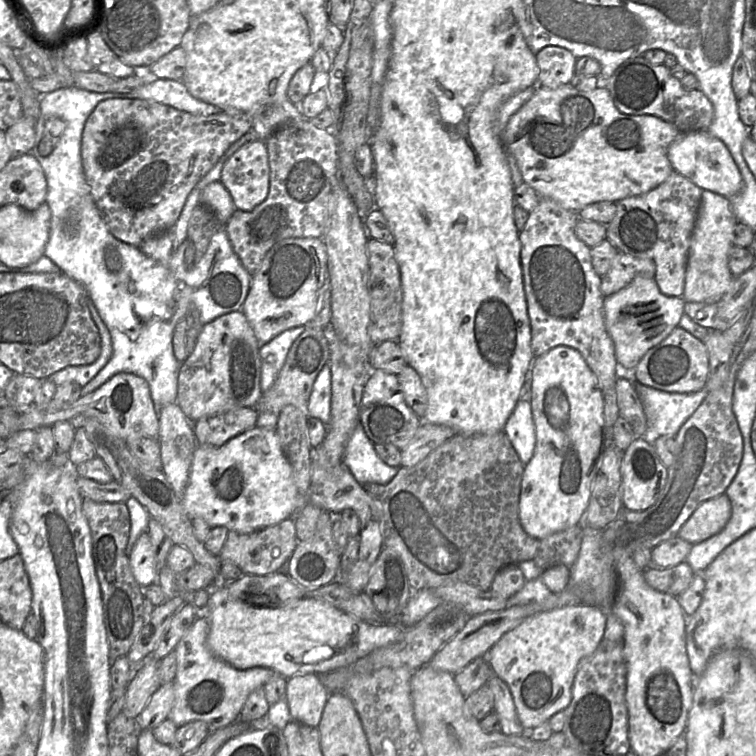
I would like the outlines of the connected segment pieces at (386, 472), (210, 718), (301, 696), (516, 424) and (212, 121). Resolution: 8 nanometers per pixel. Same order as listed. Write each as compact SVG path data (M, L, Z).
M361 423L356 426L346 445L344 463L361 485L387 484L399 470L399 467L387 465L377 455Z
M202 615L174 650L177 660L174 704L167 719L172 720L178 728L193 721L204 721L211 731L215 731L234 723L239 719L247 697L277 675L263 667L240 670L215 657L207 646L208 632L209 620Z
M318 674L289 678L285 698L292 720L317 728L329 695Z
M520 399L508 418L503 432L507 435L523 465L532 459L536 446L535 424L529 401Z
M111 98L98 103L83 129L81 158L94 202L108 230L118 240L138 247L149 237L172 230L196 184L251 126L251 116L241 111L201 116L154 100Z

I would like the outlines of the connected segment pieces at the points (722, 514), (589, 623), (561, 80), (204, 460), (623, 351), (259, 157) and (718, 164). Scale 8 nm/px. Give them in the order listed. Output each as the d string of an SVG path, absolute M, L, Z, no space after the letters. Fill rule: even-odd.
M726 494L702 503L680 529L678 537L692 545L711 538L726 526L731 510Z
M568 605L540 612L506 632L487 652L493 672L511 691L526 732L569 706L579 665L602 641L608 612L591 605Z
M560 46L544 47L536 54L538 83L547 88L569 84L575 75L577 57Z
M255 426L220 447L198 445L182 505L192 520L201 518L211 528L224 526L229 531L250 533L294 517L306 505L306 498L298 491L292 465L283 452L276 428Z
M637 276L625 288L605 297L605 325L613 340L616 360L622 373L631 374L642 357L678 326L684 314L685 302L682 297L664 295L654 278L642 276Z
M255 139L242 145L225 162L219 180L238 210L251 211L267 198L269 179L265 141Z
M708 131L682 133L668 148L668 159L675 172L703 191L711 191L730 199L743 187L741 173L726 145Z

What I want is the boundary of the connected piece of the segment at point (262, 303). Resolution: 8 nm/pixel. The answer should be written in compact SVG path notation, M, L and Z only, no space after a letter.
M287 238L277 242L252 275L251 287L242 306L260 345L285 330L311 322L328 285L328 256L322 238Z

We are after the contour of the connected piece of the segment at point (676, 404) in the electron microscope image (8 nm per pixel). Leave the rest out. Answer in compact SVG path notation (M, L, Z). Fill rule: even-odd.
M634 381L634 387L641 401L647 421L647 434L643 437L650 443L650 438L660 436L675 437L681 426L698 409L708 395L706 387L693 393L670 393L642 385Z

